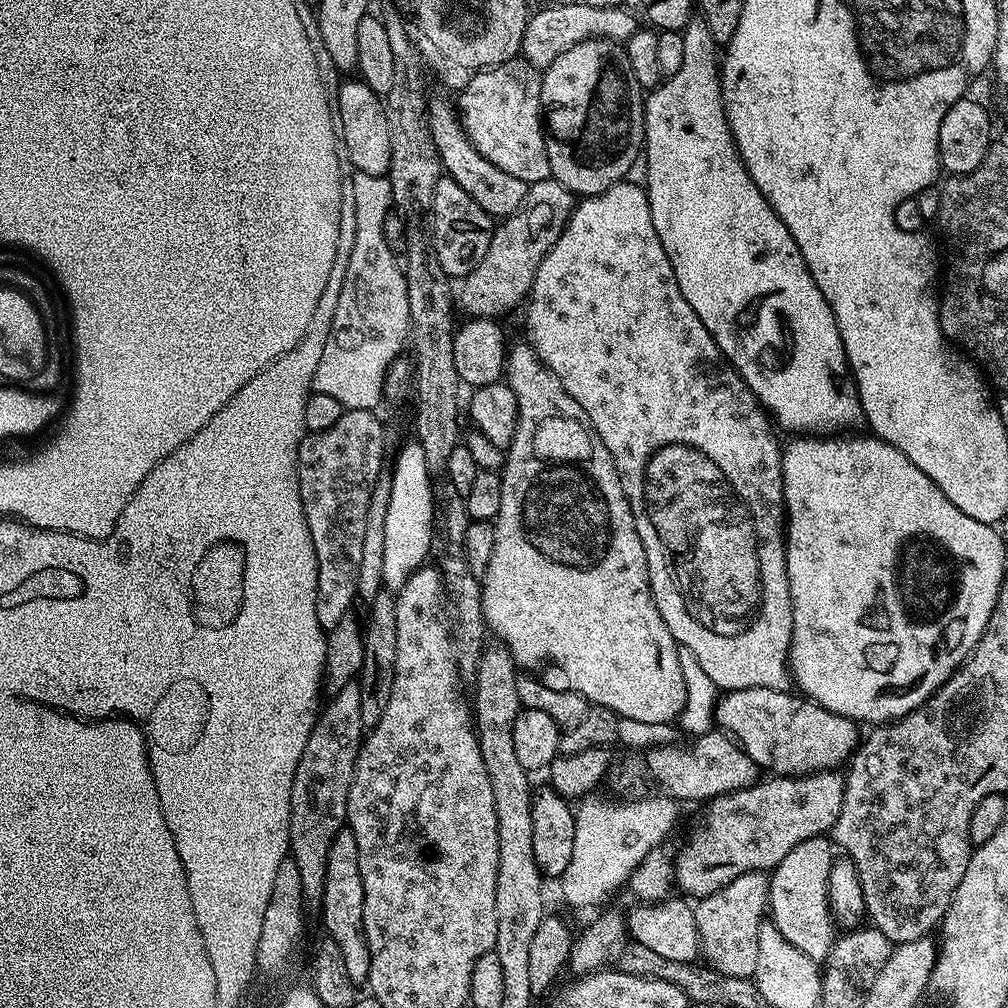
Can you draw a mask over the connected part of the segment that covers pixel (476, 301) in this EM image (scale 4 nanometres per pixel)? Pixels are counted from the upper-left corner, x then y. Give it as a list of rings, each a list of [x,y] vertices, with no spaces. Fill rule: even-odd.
[[[549,178],[528,185],[524,205],[495,225],[482,262],[474,266],[469,276],[463,277],[464,293],[461,296],[459,293],[459,303],[461,300],[472,311],[469,313],[473,317],[500,318],[503,312],[510,311],[520,299],[523,301],[532,291],[532,283],[542,258],[546,258],[568,224],[573,207],[573,192],[562,187],[557,180]]]

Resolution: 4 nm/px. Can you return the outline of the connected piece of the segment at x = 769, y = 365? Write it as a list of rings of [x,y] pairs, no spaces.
[[[693,18],[683,29],[686,42],[686,58],[684,68],[673,76],[667,77],[647,93],[644,102],[644,146],[642,153],[648,163],[648,182],[646,191],[650,202],[650,214],[654,218],[654,230],[658,230],[658,238],[662,242],[662,250],[666,250],[666,258],[670,258],[670,266],[674,266],[674,274],[678,278],[678,286],[690,302],[694,314],[702,318],[702,326],[710,330],[714,342],[720,347],[720,352],[728,359],[728,363],[740,373],[748,389],[755,394],[761,405],[774,417],[777,425],[810,426],[816,430],[819,424],[852,424],[861,419],[860,397],[850,380],[850,365],[844,357],[844,347],[838,334],[838,326],[834,322],[834,314],[824,301],[822,290],[814,282],[806,262],[802,258],[802,250],[798,250],[798,242],[786,230],[782,218],[778,218],[770,202],[758,188],[754,178],[748,171],[744,159],[740,155],[740,147],[732,135],[732,127],[728,124],[728,115],[724,112],[724,89],[718,86],[718,45],[708,29],[704,27],[703,19]]]

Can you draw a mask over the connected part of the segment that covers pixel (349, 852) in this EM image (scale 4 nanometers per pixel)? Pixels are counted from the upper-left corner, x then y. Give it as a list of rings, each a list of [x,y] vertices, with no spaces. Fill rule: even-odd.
[[[347,826],[340,827],[330,842],[324,886],[318,899],[324,907],[324,928],[328,931],[325,933],[338,942],[342,950],[342,958],[346,958],[346,970],[349,971],[350,978],[357,982],[367,981],[370,970],[370,950],[364,937],[362,922],[364,891],[362,874],[358,870],[358,842],[354,842],[354,834]]]

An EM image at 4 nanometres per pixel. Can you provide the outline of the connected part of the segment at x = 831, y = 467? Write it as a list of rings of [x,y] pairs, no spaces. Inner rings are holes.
[[[820,434],[808,435],[812,436],[800,436],[797,440],[790,441],[789,444],[785,443],[782,448],[782,459],[780,462],[784,471],[784,506],[786,509],[784,559],[788,561],[788,585],[792,595],[792,668],[795,677],[797,674],[805,694],[808,695],[805,697],[809,701],[819,704],[823,711],[837,712],[857,722],[862,722],[864,718],[876,720],[872,722],[895,722],[901,716],[905,716],[907,712],[912,712],[915,708],[927,702],[949,680],[952,673],[968,659],[969,652],[980,641],[980,635],[986,630],[986,622],[996,605],[1000,583],[1006,575],[1006,568],[1004,568],[1004,548],[1006,548],[1006,542],[1000,537],[999,531],[993,525],[978,522],[974,518],[970,518],[970,514],[962,514],[962,510],[958,510],[958,506],[954,506],[950,502],[950,498],[946,498],[946,494],[942,494],[942,490],[937,484],[926,474],[922,474],[922,470],[918,470],[918,466],[914,466],[914,462],[910,462],[910,458],[906,458],[906,454],[902,454],[902,450],[898,450],[893,444],[888,444],[885,440],[880,439],[879,436],[875,434],[867,434],[868,436],[836,436],[833,440],[823,440],[822,437],[816,436]]]

